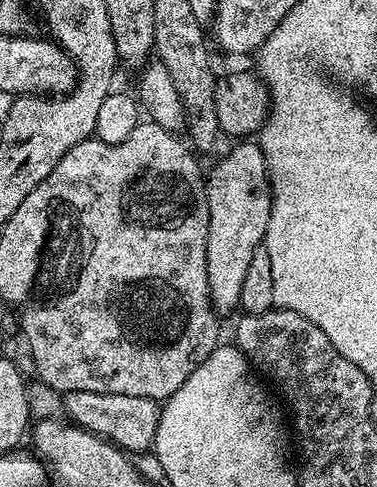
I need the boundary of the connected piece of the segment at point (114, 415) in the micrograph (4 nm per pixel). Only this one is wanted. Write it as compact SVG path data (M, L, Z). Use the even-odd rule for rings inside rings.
M69 392L62 399L61 406L65 414L67 410L66 417L74 425L110 440L124 452L150 451L155 445L160 407L151 398L117 396L101 392Z

